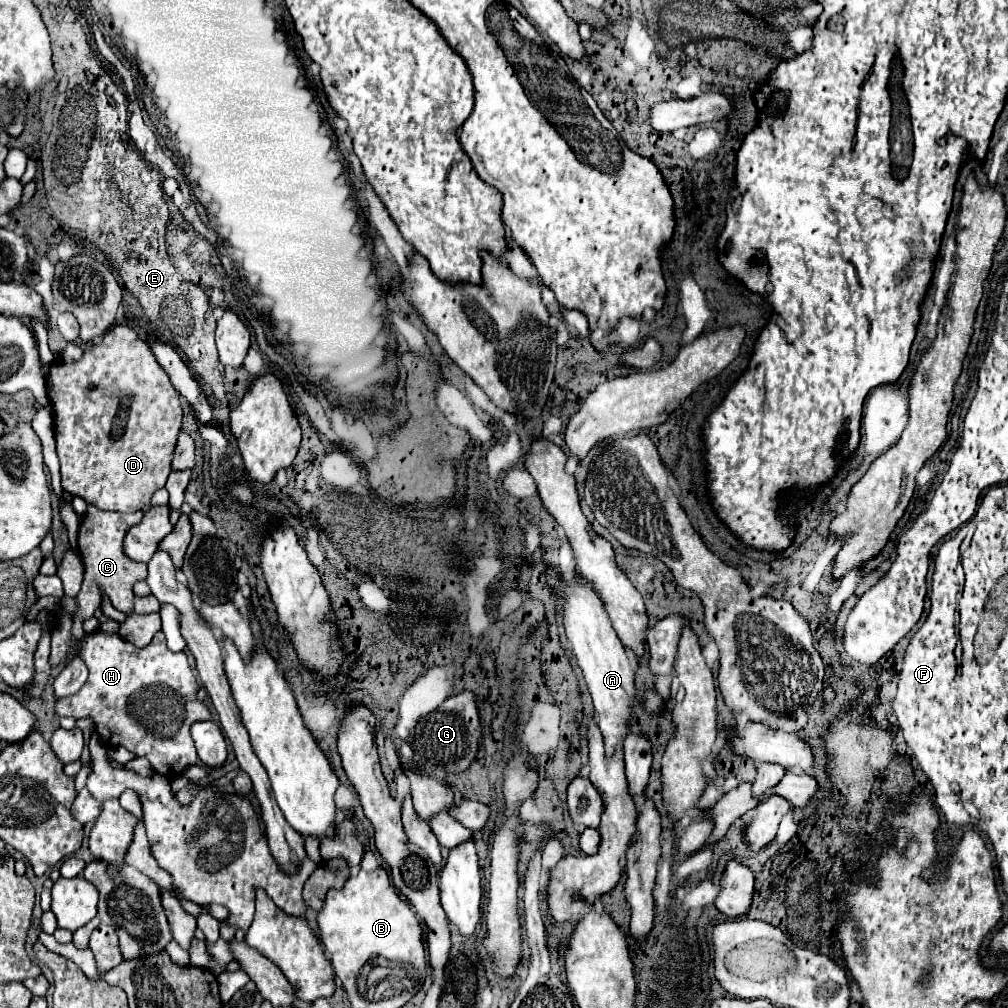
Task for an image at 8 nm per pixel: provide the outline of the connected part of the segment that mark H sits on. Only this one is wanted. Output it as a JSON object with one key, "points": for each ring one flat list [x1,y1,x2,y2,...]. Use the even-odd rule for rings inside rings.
{"points":[[59,609,59,623,51,637,49,663,59,665,75,651,83,657,89,669,87,683,79,693,57,701,59,717,95,717,97,733,105,747,123,745,125,749,145,757,155,773,179,775,183,769,197,763,197,753,189,727,195,721,211,719,207,705,197,701,197,681,189,667,187,655,173,653,167,647,163,631,153,641,139,649,115,633,95,633,83,641,71,639,71,619]]}

